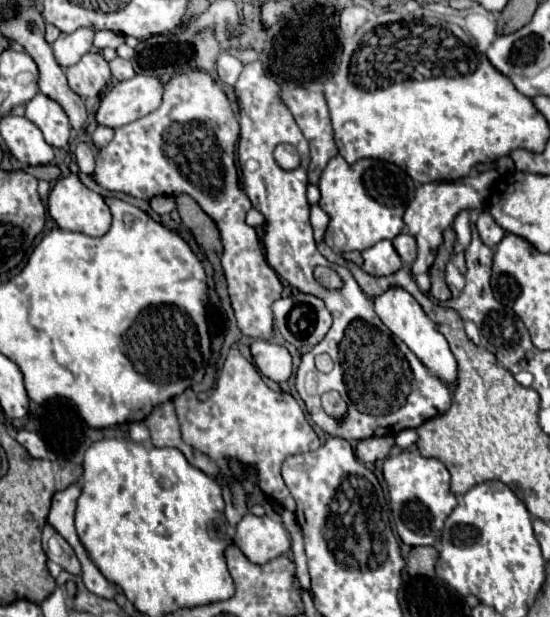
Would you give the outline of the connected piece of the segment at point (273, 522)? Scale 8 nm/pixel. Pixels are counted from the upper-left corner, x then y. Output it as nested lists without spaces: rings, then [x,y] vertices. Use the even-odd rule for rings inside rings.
[[[248,512],[236,526],[234,544],[250,562],[264,564],[276,556],[288,554],[291,540],[279,515],[254,516]]]

